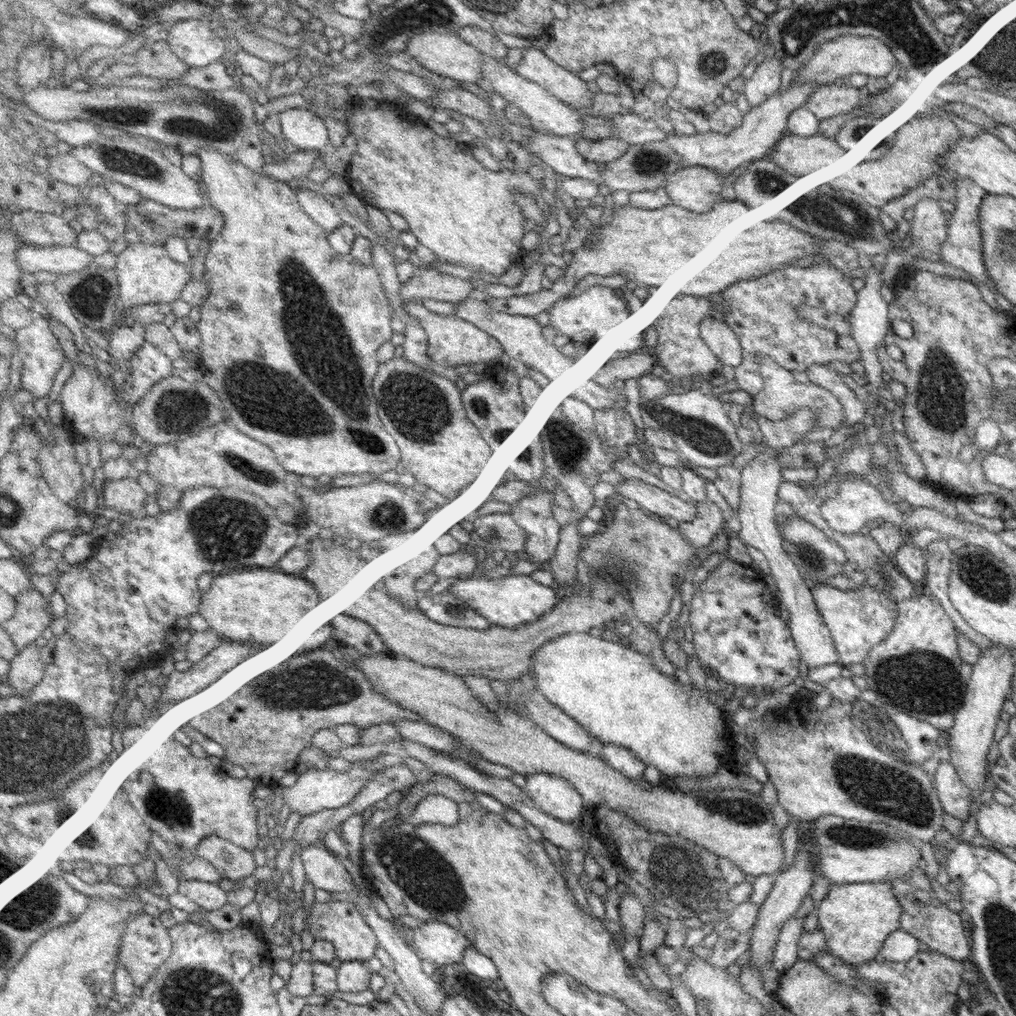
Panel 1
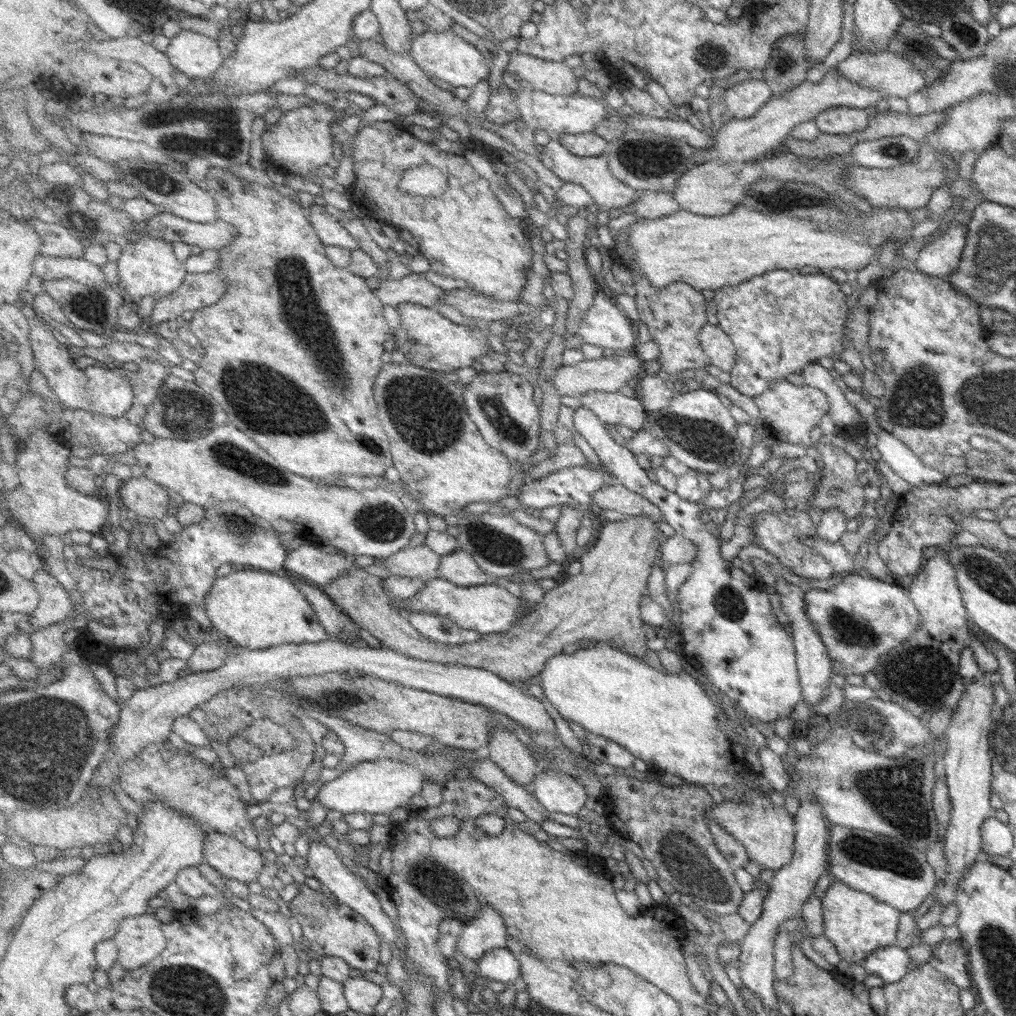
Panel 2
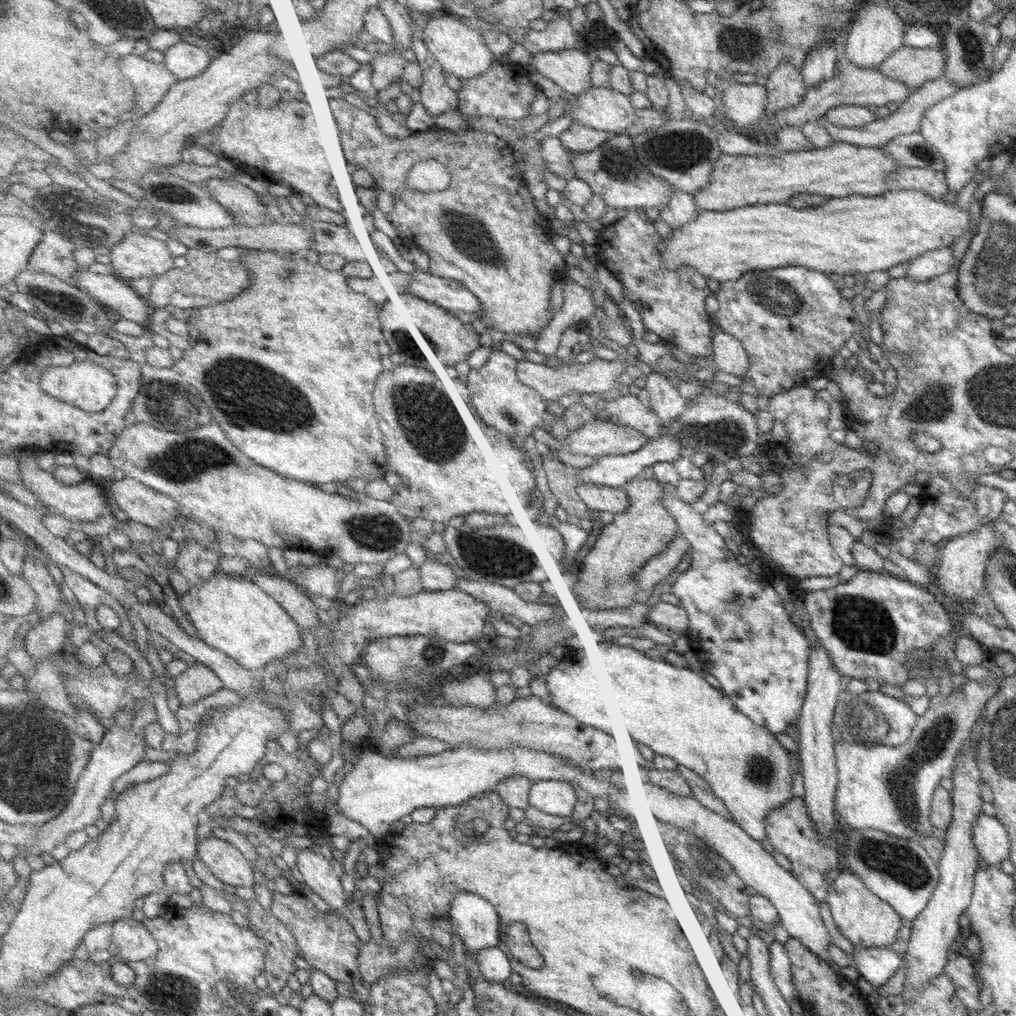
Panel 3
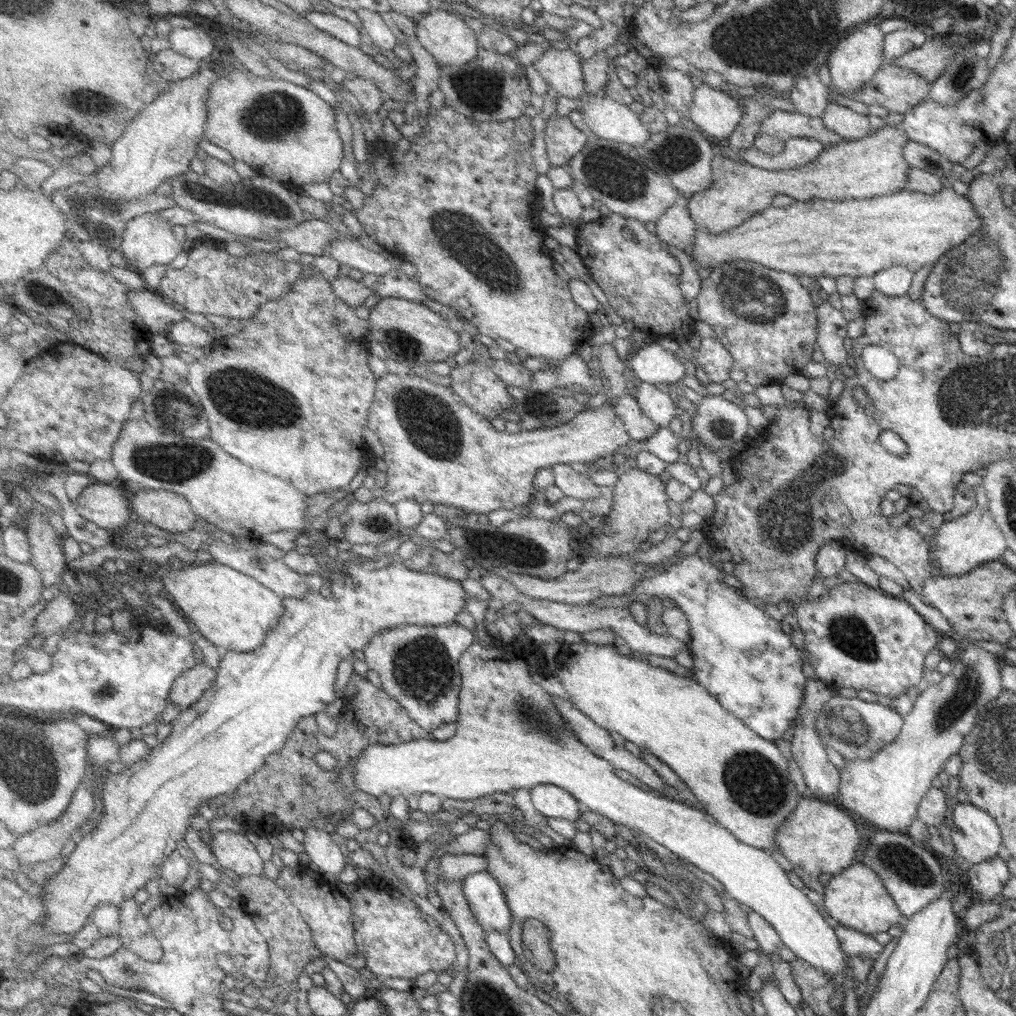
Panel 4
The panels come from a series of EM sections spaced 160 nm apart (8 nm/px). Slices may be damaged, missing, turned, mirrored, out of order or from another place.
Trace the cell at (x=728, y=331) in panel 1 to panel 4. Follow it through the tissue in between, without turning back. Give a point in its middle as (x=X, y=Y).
(x=717, y=361)

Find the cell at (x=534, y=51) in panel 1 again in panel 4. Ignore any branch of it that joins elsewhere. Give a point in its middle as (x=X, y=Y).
(x=564, y=70)

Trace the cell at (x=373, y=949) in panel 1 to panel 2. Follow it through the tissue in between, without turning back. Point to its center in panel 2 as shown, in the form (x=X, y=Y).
(x=329, y=929)

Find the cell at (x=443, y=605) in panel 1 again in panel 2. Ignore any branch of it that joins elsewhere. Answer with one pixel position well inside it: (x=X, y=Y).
(x=438, y=629)

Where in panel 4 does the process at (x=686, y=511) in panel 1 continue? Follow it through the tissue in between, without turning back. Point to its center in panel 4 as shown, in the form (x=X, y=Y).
(x=573, y=485)

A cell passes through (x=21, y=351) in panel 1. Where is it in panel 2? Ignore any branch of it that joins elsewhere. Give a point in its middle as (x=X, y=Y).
(x=107, y=393)

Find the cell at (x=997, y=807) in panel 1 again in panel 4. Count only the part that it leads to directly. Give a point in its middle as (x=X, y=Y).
(x=974, y=834)

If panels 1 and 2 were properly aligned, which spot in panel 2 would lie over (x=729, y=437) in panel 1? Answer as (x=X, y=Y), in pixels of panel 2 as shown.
(x=731, y=443)

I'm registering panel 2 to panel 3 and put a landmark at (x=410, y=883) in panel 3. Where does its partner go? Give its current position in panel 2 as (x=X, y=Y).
(x=421, y=871)

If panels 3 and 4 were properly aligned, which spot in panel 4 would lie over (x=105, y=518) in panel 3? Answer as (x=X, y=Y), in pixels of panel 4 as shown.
(x=113, y=519)

